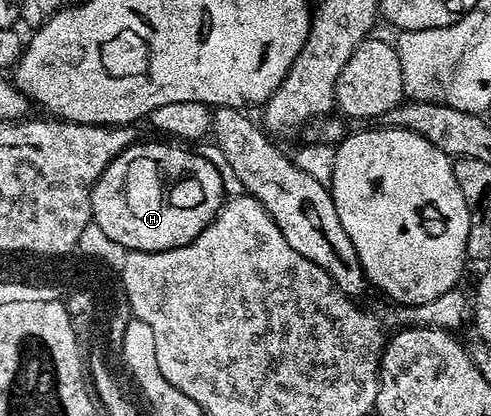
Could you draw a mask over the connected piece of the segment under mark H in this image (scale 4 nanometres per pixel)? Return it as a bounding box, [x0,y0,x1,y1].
[91,141,223,253]

